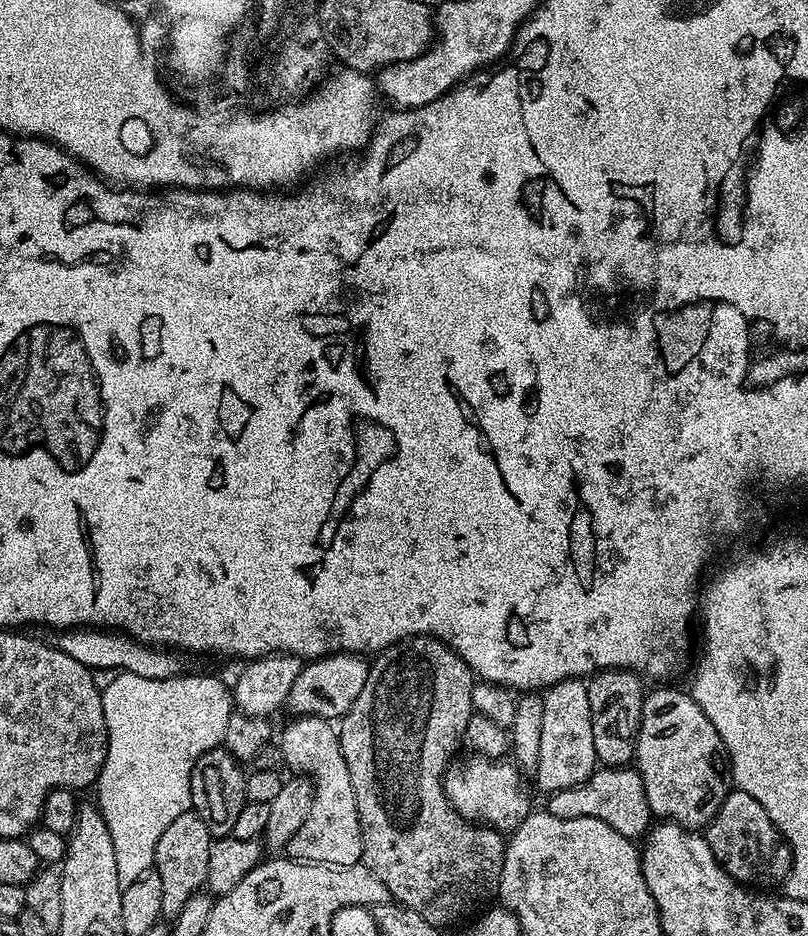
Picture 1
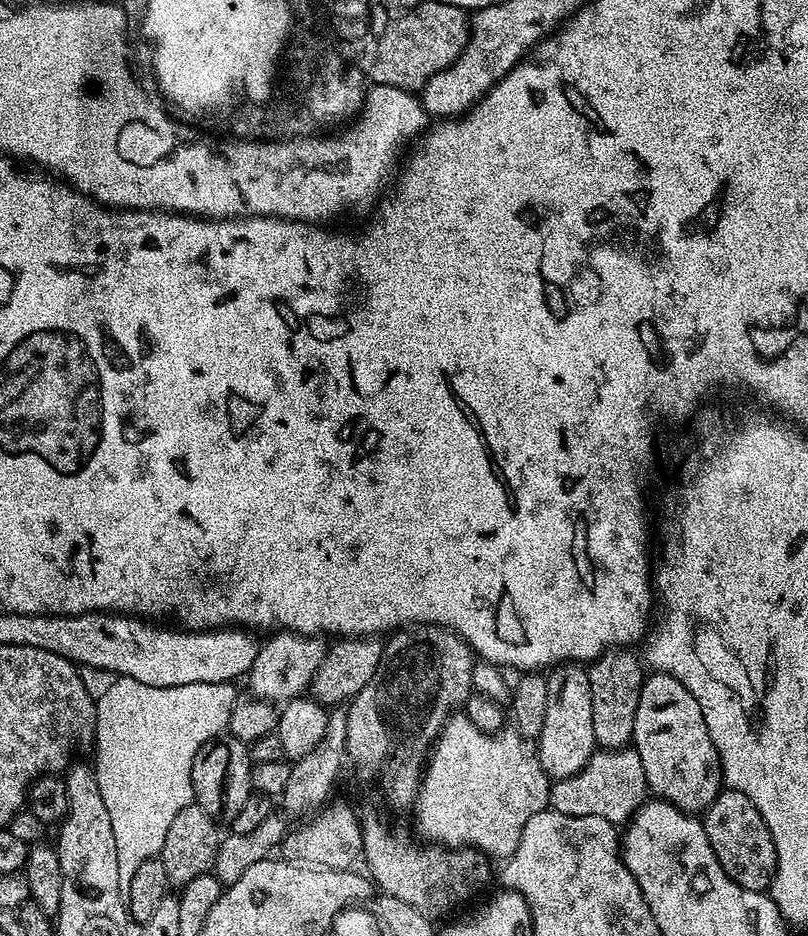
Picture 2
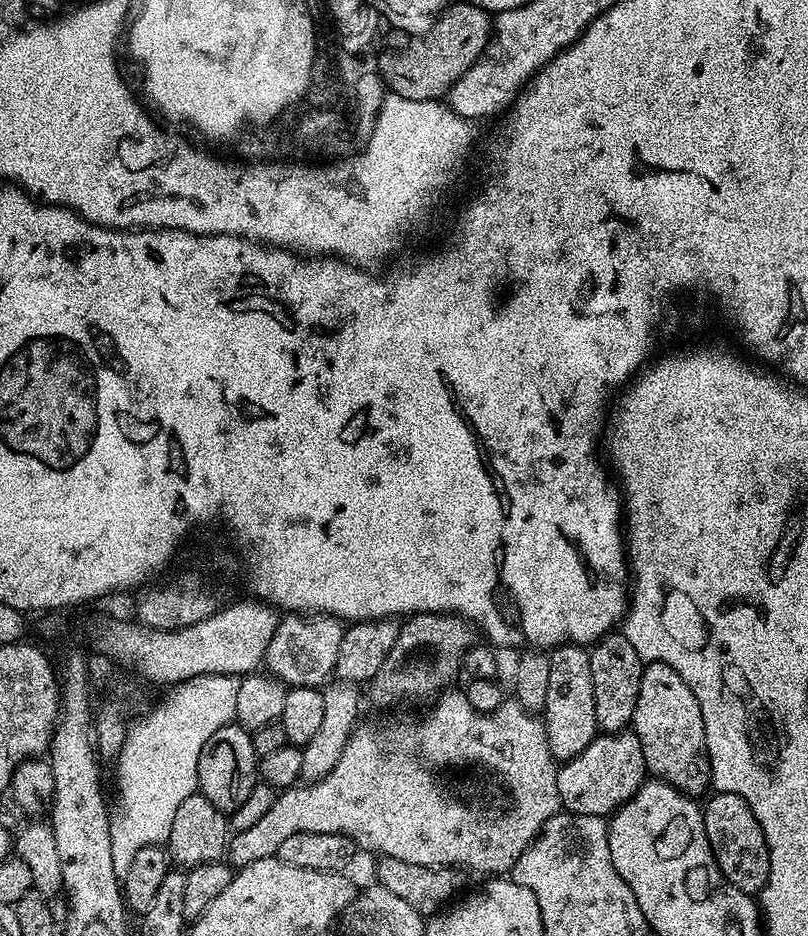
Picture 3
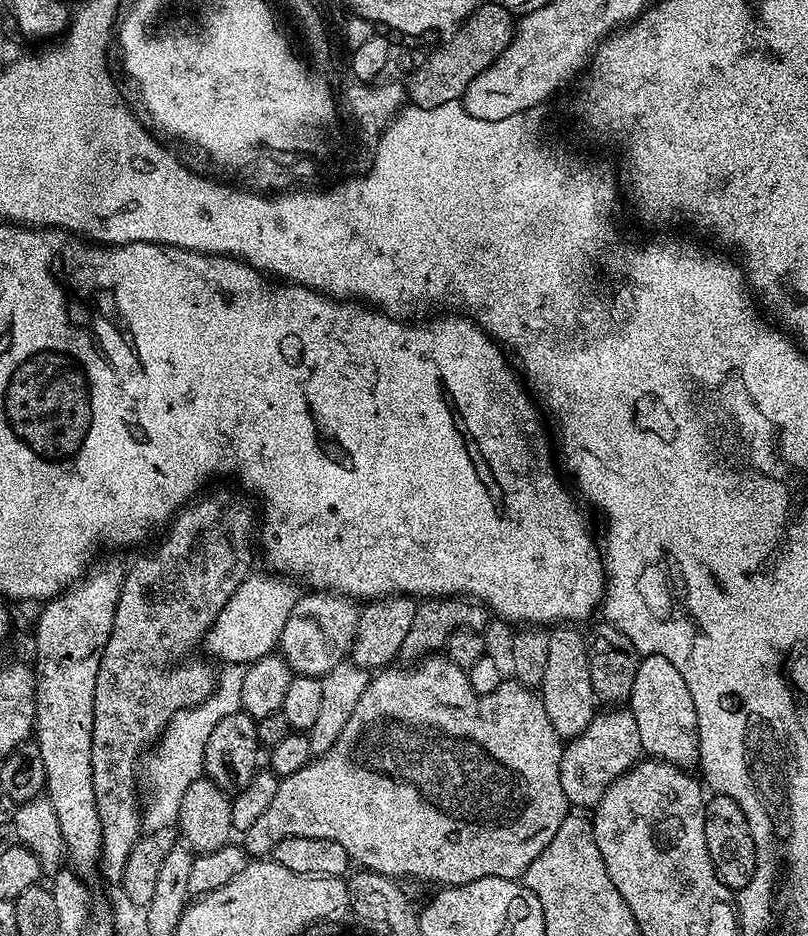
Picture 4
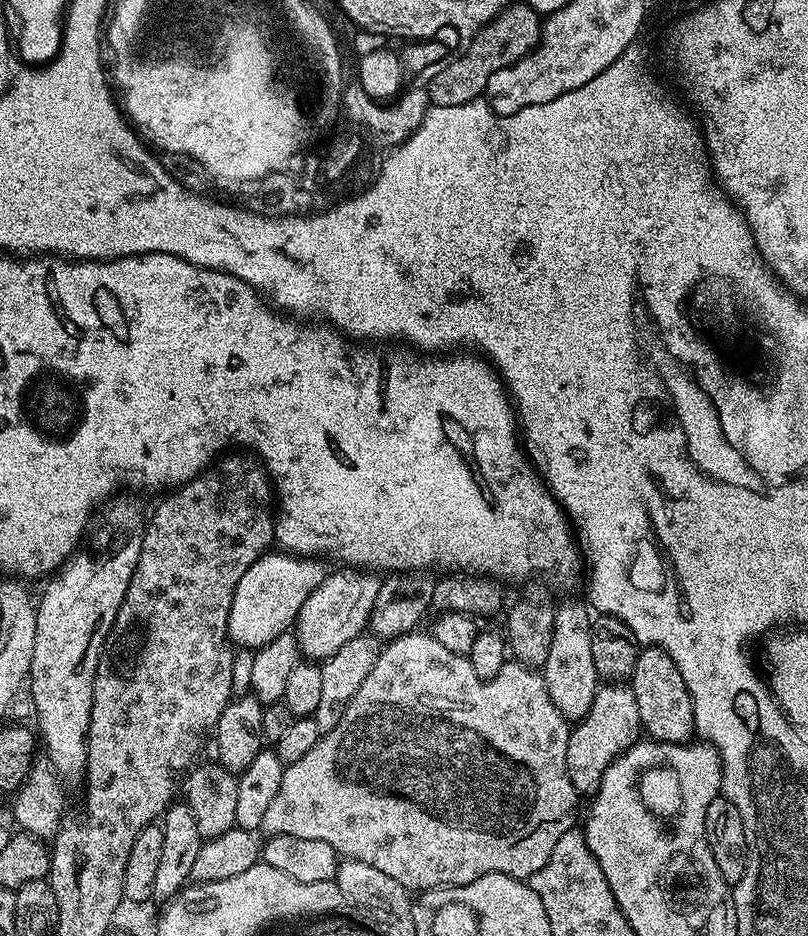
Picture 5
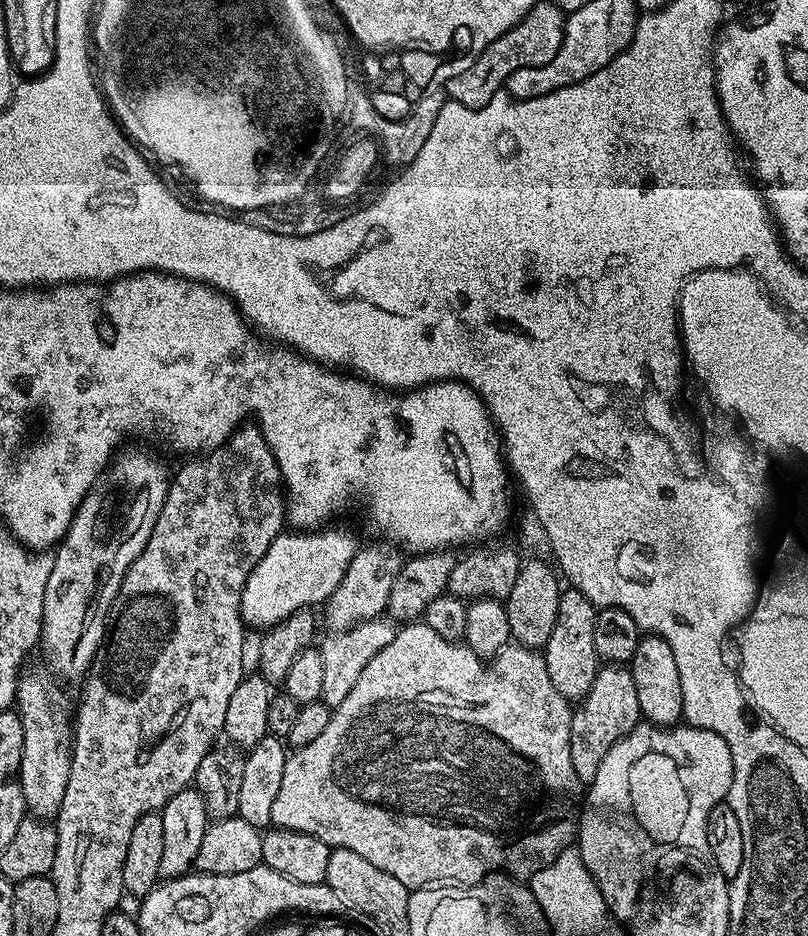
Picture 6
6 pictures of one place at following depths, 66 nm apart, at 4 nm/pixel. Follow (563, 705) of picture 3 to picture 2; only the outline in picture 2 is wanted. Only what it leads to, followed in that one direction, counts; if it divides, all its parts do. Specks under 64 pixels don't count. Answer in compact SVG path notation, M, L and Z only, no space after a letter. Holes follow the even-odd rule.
M580 662L555 665L547 673L546 719L535 745L536 756L549 781L570 778L590 762L598 745L594 738L594 706L590 702L590 678Z

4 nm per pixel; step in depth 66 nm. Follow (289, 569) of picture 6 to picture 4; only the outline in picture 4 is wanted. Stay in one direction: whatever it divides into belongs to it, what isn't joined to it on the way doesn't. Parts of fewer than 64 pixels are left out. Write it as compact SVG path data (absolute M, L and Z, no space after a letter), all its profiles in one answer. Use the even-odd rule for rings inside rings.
M276 574L256 575L248 575L238 586L238 590L230 594L230 602L222 606L222 614L218 614L218 618L204 635L203 651L208 651L213 656L213 661L220 660L221 665L247 666L258 658L273 655L280 643L282 626L286 626L286 618L290 618L290 610L294 610L296 605L298 588L291 579L281 578Z

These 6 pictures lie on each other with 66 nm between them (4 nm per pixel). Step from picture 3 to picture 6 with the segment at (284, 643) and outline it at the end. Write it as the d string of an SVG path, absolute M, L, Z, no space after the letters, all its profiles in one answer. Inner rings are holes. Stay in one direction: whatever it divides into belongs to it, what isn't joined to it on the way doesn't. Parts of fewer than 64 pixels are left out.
M384 546L388 548L364 548L361 547L342 582L338 582L338 590L330 594L330 598L323 605L322 620L329 624L333 633L344 632L347 628L353 628L363 620L375 620L387 609L390 598L390 586L394 586L394 578L398 578L400 567L404 565L405 557L401 549L396 546Z

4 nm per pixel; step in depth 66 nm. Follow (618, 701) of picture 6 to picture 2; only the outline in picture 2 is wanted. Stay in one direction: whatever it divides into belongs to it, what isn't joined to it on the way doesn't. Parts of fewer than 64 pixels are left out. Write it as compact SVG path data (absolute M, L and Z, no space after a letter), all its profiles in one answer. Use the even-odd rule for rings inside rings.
M635 747L605 748L593 752L590 762L582 770L578 770L578 774L555 781L549 787L548 808L558 814L606 818L606 822L617 826L624 826L632 819L633 814L645 804L649 796L646 770L642 770L642 758L636 753Z

